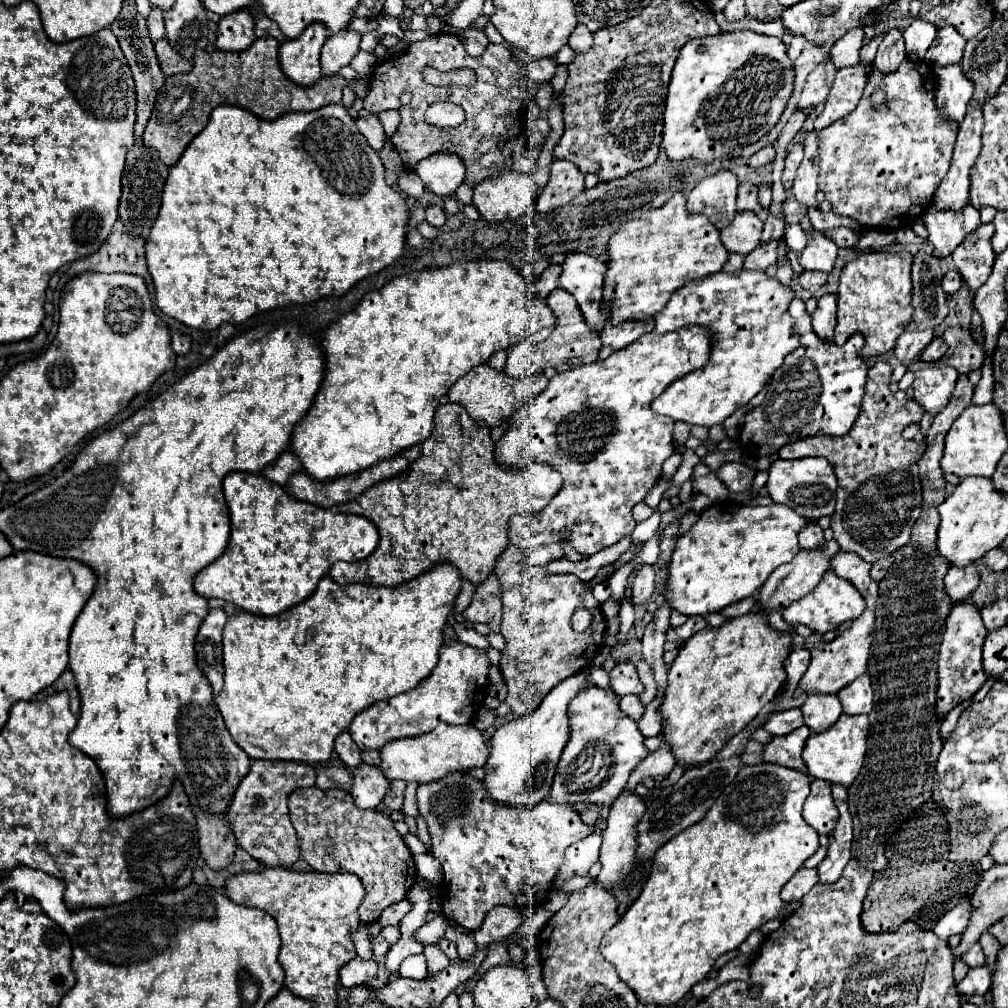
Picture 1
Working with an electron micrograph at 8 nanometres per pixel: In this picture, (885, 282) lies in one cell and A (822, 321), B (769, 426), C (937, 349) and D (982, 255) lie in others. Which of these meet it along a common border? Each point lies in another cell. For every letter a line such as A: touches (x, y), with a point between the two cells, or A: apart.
A: touches (835, 316)
B: touches (852, 336)
C: apart
D: apart

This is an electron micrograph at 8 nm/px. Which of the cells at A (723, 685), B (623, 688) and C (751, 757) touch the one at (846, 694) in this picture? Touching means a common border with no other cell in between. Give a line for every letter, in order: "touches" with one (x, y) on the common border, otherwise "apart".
A: apart
B: apart
C: apart

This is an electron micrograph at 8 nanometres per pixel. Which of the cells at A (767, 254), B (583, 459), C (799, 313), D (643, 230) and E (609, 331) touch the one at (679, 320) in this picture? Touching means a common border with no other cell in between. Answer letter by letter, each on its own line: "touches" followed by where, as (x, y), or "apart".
A: touches (753, 270)
B: touches (687, 373)
C: touches (788, 307)
D: touches (680, 287)
E: touches (654, 323)

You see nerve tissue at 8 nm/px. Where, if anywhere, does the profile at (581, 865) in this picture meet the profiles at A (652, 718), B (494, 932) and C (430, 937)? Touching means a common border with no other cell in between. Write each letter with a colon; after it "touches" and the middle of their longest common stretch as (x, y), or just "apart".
A: apart
B: apart
C: apart

